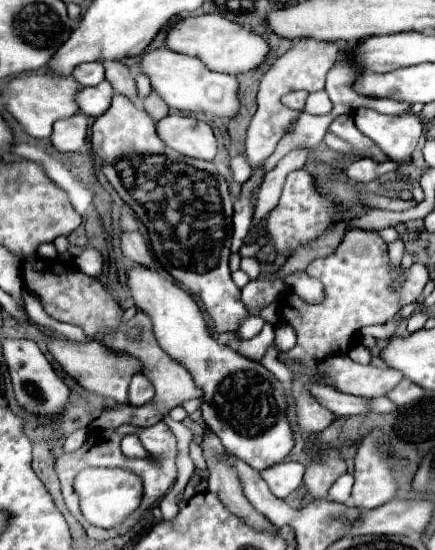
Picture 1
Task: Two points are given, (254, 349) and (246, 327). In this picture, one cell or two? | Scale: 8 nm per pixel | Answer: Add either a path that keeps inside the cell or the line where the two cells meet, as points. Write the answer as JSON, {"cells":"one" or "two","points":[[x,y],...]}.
{"cells":"two","points":[[242,339],[250,339],[254,336],[257,336],[262,331],[262,328],[264,327],[265,323]]}

